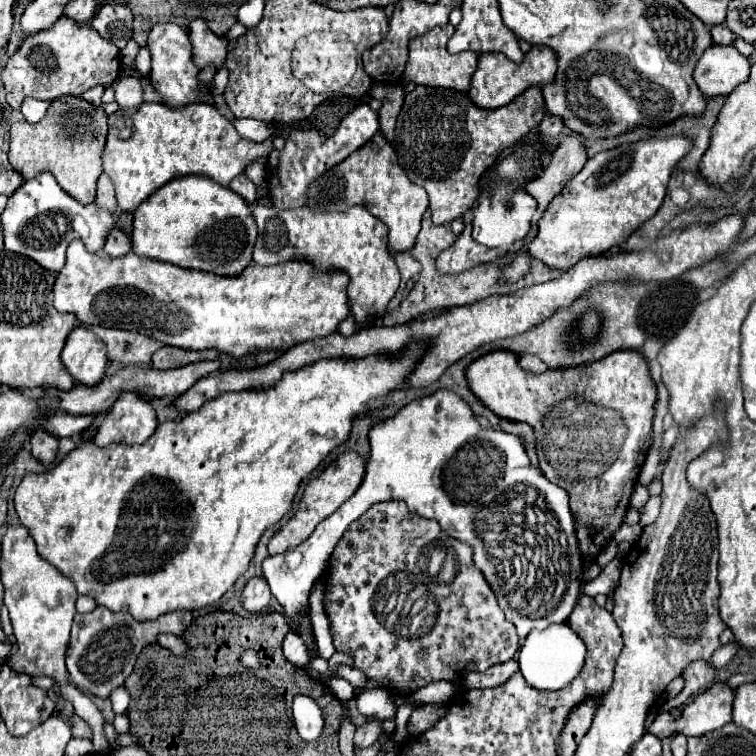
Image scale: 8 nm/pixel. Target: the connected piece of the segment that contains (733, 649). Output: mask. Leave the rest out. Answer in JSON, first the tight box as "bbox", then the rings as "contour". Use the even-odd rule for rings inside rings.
{"bbox":[709,643,739,669],"contour":[[[729,643],[729,645],[723,645],[715,655],[713,655],[713,659],[711,659],[711,663],[709,665],[713,665],[715,669],[723,669],[731,659],[733,659],[733,655],[739,651],[739,643]]]}

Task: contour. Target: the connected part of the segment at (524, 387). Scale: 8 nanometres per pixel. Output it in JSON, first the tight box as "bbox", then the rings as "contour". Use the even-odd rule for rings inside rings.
{"bbox":[467,351,657,561],"contour":[[[493,351],[469,365],[467,381],[471,391],[495,415],[509,421],[529,423],[535,429],[539,465],[551,483],[569,493],[583,561],[593,561],[623,523],[633,485],[637,483],[641,465],[651,445],[653,405],[657,401],[657,391],[643,355],[637,351],[615,351],[597,363],[571,369],[547,369],[545,373],[535,375],[519,367],[515,353]]]}

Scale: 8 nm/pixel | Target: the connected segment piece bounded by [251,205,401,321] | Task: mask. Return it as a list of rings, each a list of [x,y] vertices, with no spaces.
[[[303,205],[291,211],[275,211],[273,207],[251,207],[259,227],[253,261],[259,265],[275,265],[289,259],[309,259],[321,269],[341,269],[349,275],[349,303],[357,321],[383,315],[385,305],[399,287],[399,269],[387,243],[387,225],[355,205],[347,211],[325,211]]]

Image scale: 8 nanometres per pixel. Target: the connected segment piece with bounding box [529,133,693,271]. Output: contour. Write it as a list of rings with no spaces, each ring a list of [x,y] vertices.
[[[685,133],[665,139],[643,139],[631,145],[619,145],[609,151],[593,155],[587,165],[563,187],[563,191],[551,201],[545,215],[539,219],[539,233],[529,243],[529,255],[545,263],[549,269],[567,271],[579,259],[587,255],[601,255],[613,247],[619,247],[633,231],[637,231],[647,219],[655,215],[665,197],[665,187],[677,163],[693,149],[693,139]]]

